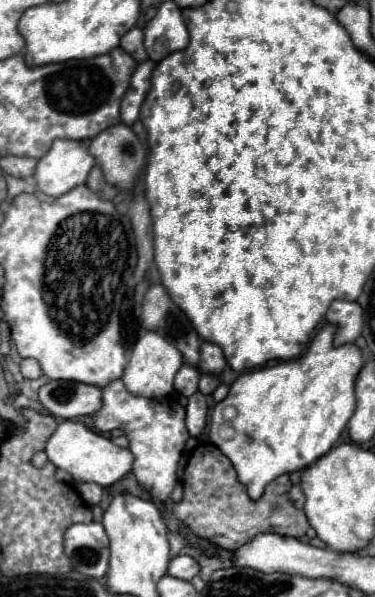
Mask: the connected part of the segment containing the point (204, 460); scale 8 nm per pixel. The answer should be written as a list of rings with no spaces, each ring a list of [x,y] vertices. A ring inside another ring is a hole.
[[[210,442],[198,444],[198,448],[192,452],[190,466],[186,466],[182,482],[184,482],[182,484],[184,498],[182,502],[174,504],[174,516],[186,522],[186,526],[192,530],[194,536],[204,538],[222,550],[234,550],[236,546],[240,546],[240,542],[228,542],[228,530],[234,530],[242,536],[276,532],[276,534],[300,538],[310,528],[306,514],[294,508],[292,502],[288,500],[288,490],[292,486],[288,474],[274,478],[266,486],[264,494],[258,500],[252,500],[246,488],[238,482],[232,462]]]

